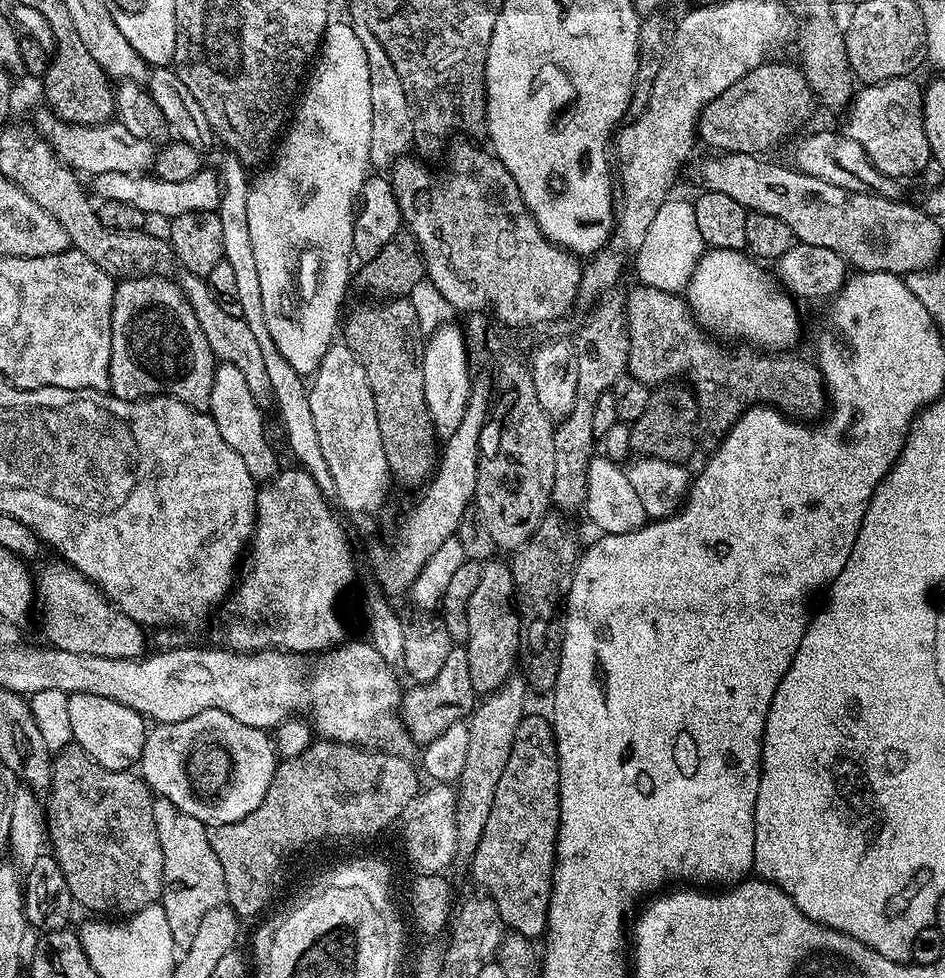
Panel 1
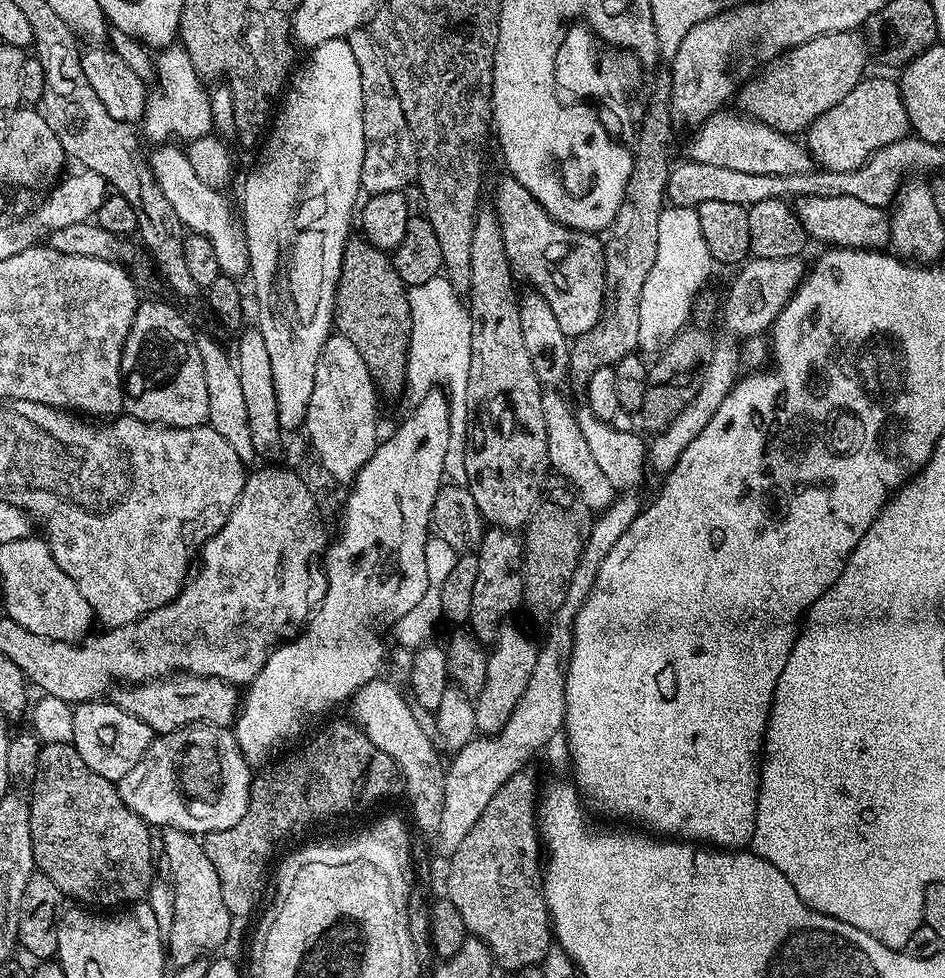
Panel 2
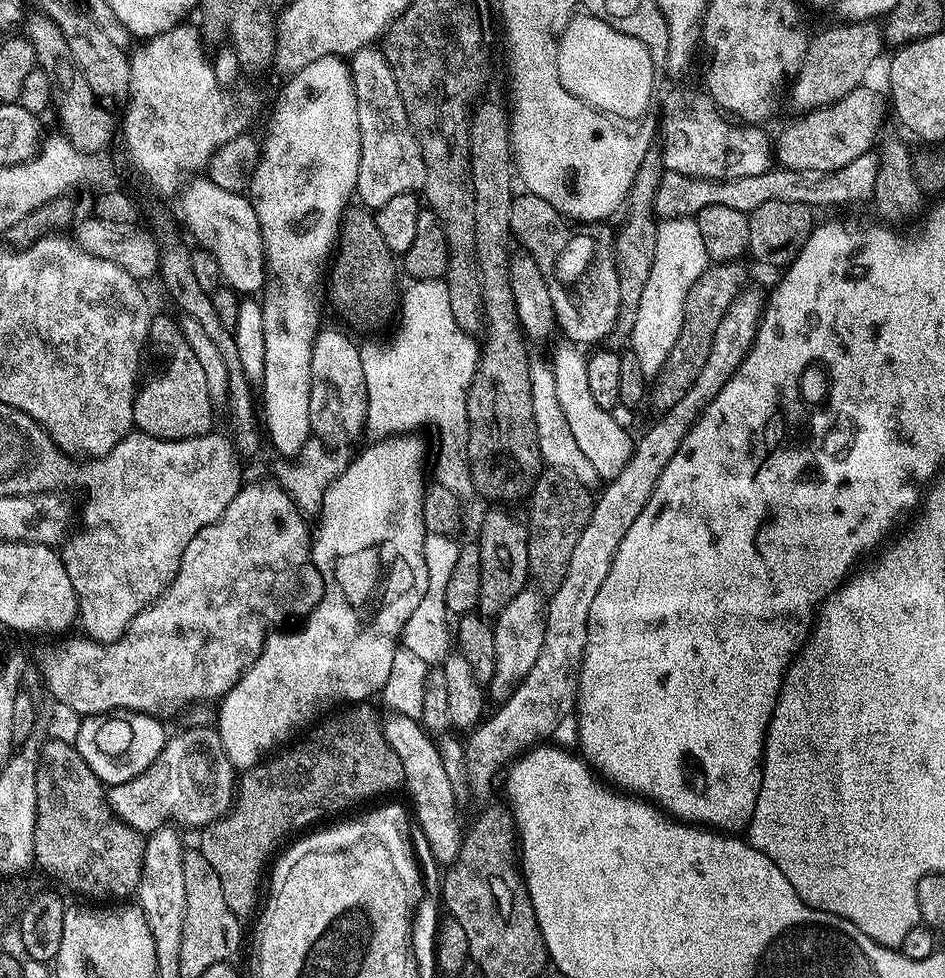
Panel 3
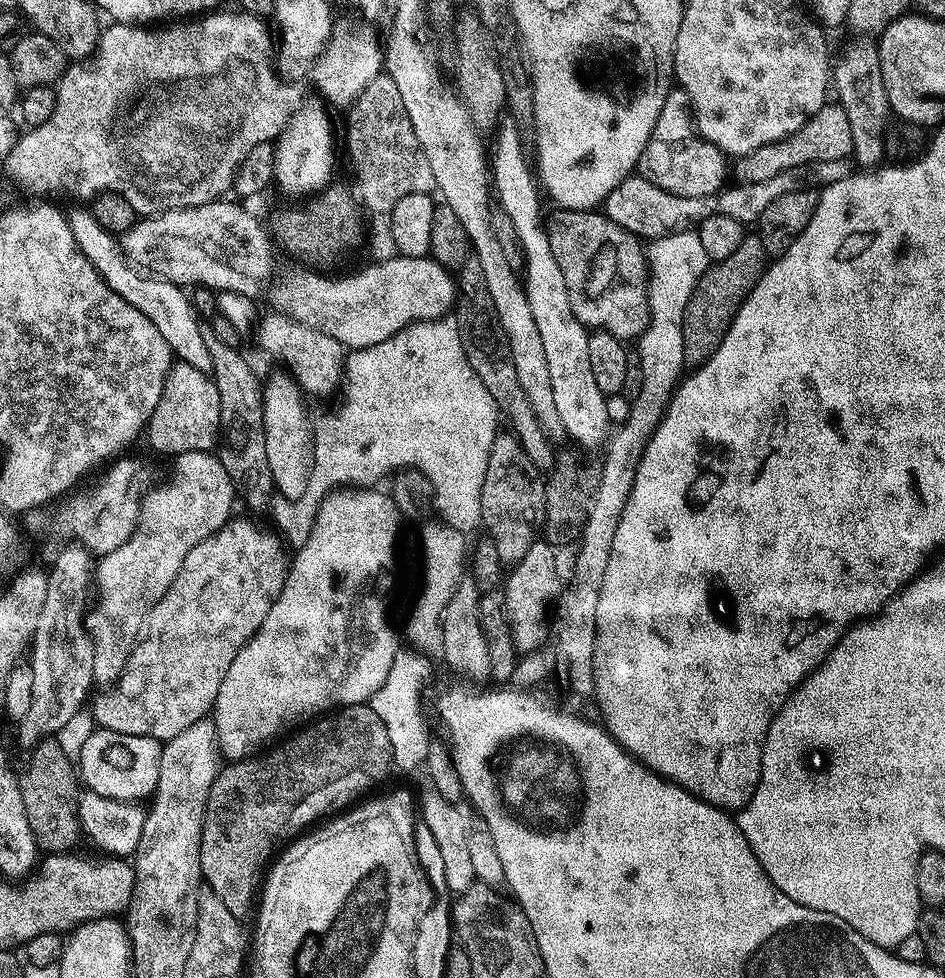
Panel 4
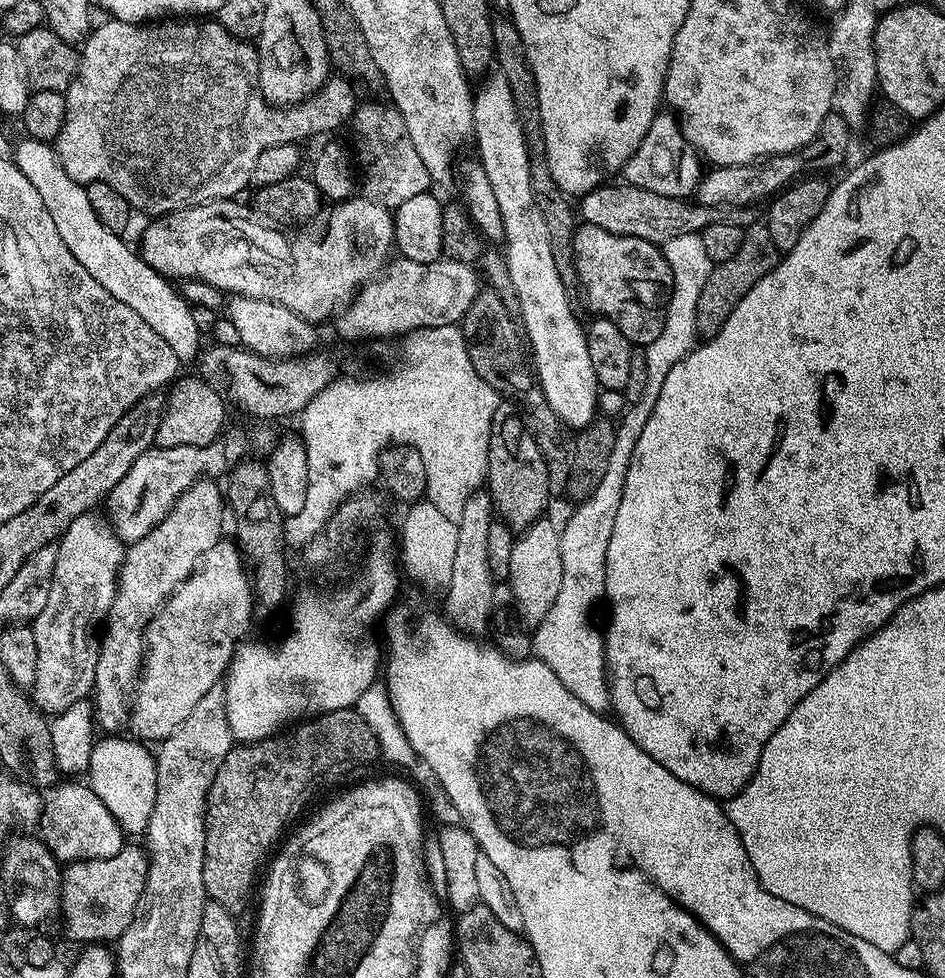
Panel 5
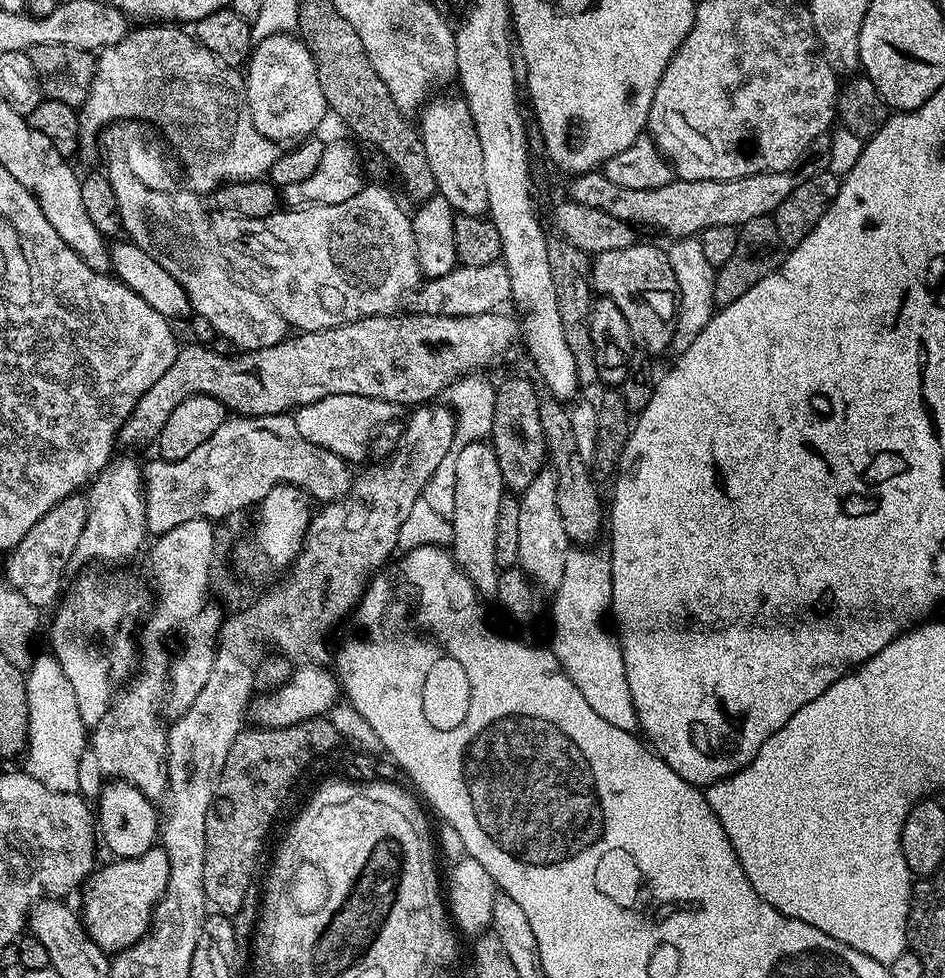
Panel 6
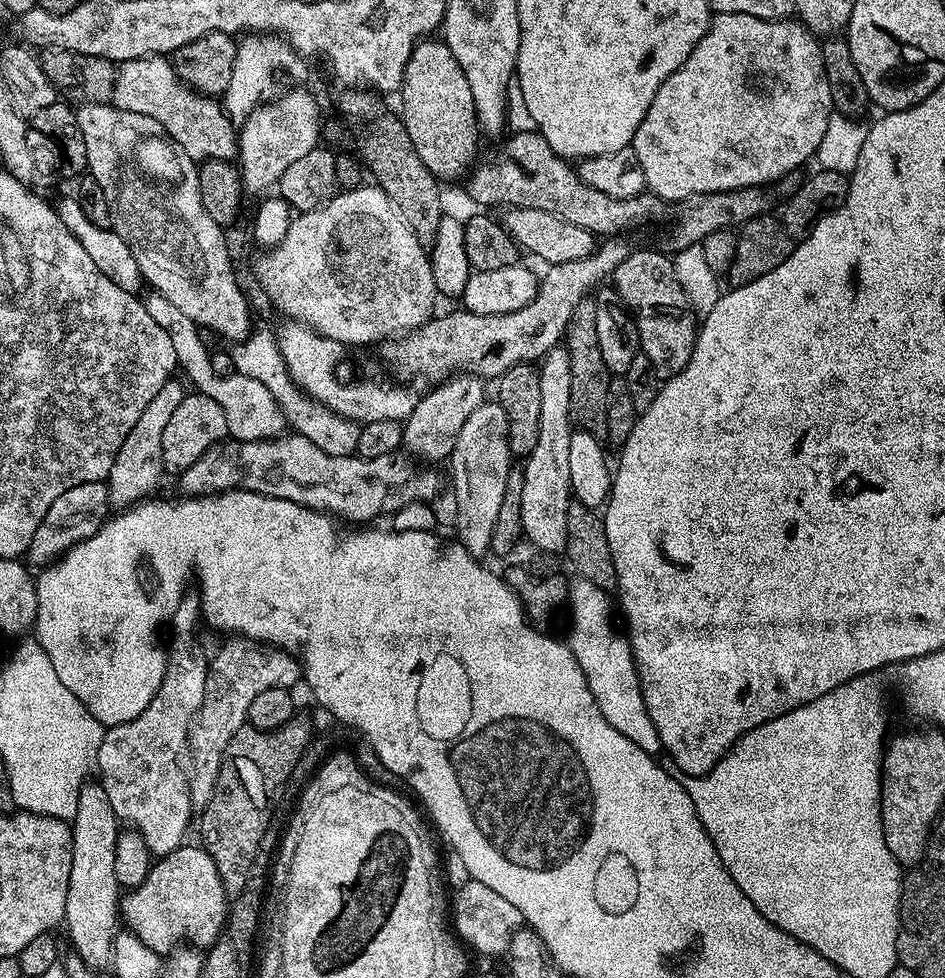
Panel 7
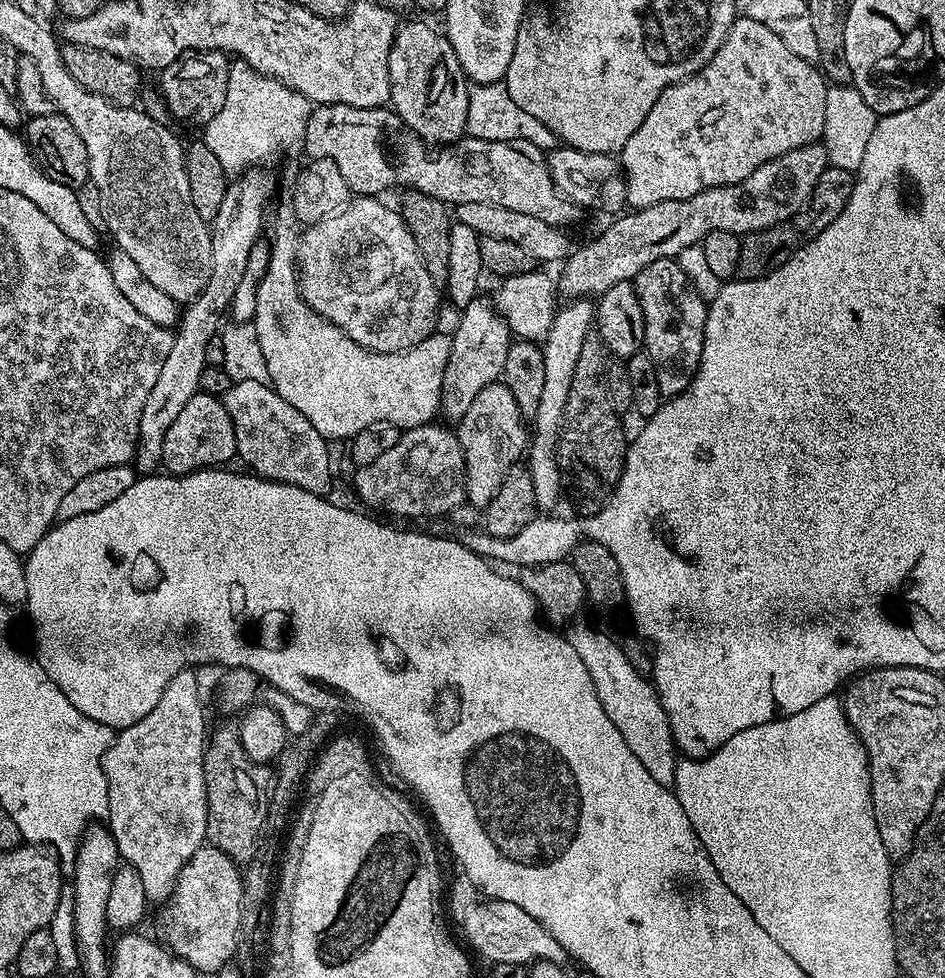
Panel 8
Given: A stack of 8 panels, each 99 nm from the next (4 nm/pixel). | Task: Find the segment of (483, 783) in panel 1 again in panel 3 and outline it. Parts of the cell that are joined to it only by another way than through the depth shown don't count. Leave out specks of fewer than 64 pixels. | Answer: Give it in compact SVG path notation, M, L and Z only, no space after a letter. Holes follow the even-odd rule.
M529 586L521 590L512 601L503 608L495 617L493 634L494 634L494 651L497 658L494 662L494 674L491 681L486 684L486 692L489 697L492 696L496 702L503 702L514 694L516 687L530 674L530 669L534 667L534 661L538 654L542 654L542 638L546 638L546 614L548 613L548 596L545 595L539 587Z

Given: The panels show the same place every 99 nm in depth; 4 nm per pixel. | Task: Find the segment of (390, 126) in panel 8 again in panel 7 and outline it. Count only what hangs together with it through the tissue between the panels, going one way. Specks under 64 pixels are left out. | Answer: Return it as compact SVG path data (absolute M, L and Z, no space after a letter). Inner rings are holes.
M539 130L515 132L504 144L504 157L489 164L477 163L471 169L468 180L468 196L480 204L504 204L514 208L550 210L574 226L590 230L593 237L612 238L624 234L627 228L640 228L656 220L666 208L665 201L651 194L634 198L610 198L594 186L582 182L579 171L563 156L550 150L550 142L542 138ZM472 176L472 177L471 177Z

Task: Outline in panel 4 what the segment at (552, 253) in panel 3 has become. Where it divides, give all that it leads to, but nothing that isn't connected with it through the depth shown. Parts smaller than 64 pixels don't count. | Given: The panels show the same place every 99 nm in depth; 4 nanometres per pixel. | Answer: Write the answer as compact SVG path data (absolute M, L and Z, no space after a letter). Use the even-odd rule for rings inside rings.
M566 208L556 210L552 217L547 217L546 231L550 250L554 254L554 262L558 262L558 270L562 270L562 278L568 287L568 301L578 318L578 322L589 330L599 330L614 334L614 338L625 342L635 341L644 332L648 325L648 261L646 259L646 248L643 243L634 235L633 232L627 232L625 228L619 228L609 216L605 216L600 210L577 210L575 208Z

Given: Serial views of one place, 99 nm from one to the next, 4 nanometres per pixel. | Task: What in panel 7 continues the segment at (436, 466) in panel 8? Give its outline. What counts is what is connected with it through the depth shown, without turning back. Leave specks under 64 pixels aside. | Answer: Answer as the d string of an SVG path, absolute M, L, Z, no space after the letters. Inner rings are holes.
M285 434L282 436L275 436L272 440L255 440L254 442L246 442L245 440L234 440L231 438L225 439L223 442L214 445L210 450L206 450L206 454L194 462L194 466L190 466L190 470L179 473L178 480L180 480L180 488L185 497L190 496L215 496L217 492L257 492L263 496L273 496L274 498L282 498L290 502L298 502L302 506L312 508L315 512L325 513L333 518L344 520L372 520L375 516L380 516L383 512L393 514L399 511L400 508L407 506L416 501L432 502L440 495L442 485L440 485L440 476L435 472L435 467L420 466L424 468L416 468L417 461L412 459L409 455L403 454L400 456L399 451L382 454L378 458L364 458L360 455L353 454L350 456L331 456L326 454L326 450L318 450L318 446L314 446L314 442L310 442L305 436L298 436L295 434Z

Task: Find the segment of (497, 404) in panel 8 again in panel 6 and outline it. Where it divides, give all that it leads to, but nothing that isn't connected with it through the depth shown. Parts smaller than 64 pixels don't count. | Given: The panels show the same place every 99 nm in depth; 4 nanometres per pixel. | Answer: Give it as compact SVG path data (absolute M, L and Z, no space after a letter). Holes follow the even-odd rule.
M477 442L465 444L455 453L456 473L454 479L454 514L451 519L453 538L450 551L456 564L470 578L481 597L496 595L500 569L496 567L494 546L498 543L498 506L506 494L502 482L502 470L498 470L498 458L491 443Z

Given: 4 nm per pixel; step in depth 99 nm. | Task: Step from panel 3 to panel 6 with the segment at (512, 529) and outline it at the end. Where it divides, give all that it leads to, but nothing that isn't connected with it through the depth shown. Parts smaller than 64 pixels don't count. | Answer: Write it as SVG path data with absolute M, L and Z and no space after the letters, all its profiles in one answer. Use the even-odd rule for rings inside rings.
M512 376L496 388L490 443L498 458L498 470L502 470L505 489L512 494L526 491L546 466L540 397L541 393L536 392L535 386L520 376Z

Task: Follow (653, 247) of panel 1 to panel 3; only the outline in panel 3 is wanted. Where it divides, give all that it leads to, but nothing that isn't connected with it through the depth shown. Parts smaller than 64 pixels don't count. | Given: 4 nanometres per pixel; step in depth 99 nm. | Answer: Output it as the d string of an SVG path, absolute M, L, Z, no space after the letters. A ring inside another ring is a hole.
M683 216L657 223L650 278L646 278L646 290L642 290L642 302L638 302L636 321L630 333L630 350L638 354L644 376L655 378L666 366L666 358L670 358L670 350L674 350L674 342L678 342L678 330L682 330L686 294L708 269L709 263L706 245L702 243L702 234L693 217Z

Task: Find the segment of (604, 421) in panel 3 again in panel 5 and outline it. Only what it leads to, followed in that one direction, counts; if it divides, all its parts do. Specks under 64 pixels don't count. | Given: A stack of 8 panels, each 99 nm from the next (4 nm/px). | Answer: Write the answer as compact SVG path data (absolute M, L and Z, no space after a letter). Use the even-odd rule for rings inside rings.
M499 70L493 71L493 76L487 76L483 77L484 85L475 89L472 98L474 145L480 151L479 164L483 166L486 177L490 178L491 189L505 222L506 247L502 255L508 261L512 296L520 303L518 320L530 345L535 379L540 391L546 394L546 402L550 402L550 410L554 410L569 429L579 430L598 416L598 385L594 366L590 366L590 350L586 350L586 328L576 321L576 312L568 301L569 289L558 274L558 266L554 266L554 254L550 254L546 222L542 222L542 214L538 214L538 206L534 206L526 140L510 86Z

